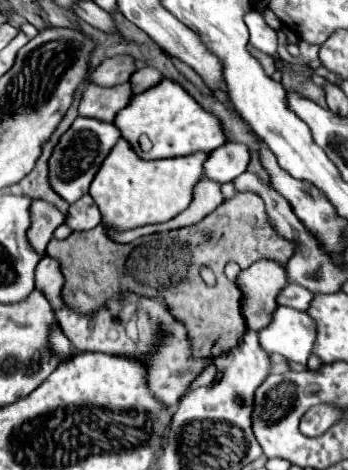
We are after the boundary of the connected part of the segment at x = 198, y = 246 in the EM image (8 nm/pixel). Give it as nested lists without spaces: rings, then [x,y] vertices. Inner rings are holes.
[[[237,192],[199,224],[143,236],[133,244],[117,244],[107,236],[103,226],[97,226],[93,230],[73,232],[65,240],[51,240],[47,256],[61,262],[65,276],[63,300],[75,312],[91,314],[109,298],[121,296],[123,292],[135,292],[147,298],[161,296],[177,320],[187,318],[183,324],[191,332],[195,356],[217,358],[233,348],[247,330],[239,302],[241,292],[225,278],[225,264],[237,262],[239,268],[249,268],[253,262],[269,258],[285,266],[295,252],[293,248],[293,242],[279,236],[271,226],[263,200],[253,192]],[[203,266],[213,270],[217,278],[215,286],[207,286],[201,280],[199,270]]]

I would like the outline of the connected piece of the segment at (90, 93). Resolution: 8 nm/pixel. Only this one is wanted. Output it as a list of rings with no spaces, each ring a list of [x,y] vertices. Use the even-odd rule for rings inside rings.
[[[129,82],[111,88],[89,84],[79,104],[79,116],[113,122],[117,112],[131,104],[131,98],[133,98],[133,90]]]

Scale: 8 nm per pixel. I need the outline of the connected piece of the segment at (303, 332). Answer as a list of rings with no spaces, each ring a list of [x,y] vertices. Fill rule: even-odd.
[[[279,306],[269,328],[259,332],[259,340],[269,354],[283,354],[297,364],[307,364],[315,338],[315,320],[307,312],[289,306]]]

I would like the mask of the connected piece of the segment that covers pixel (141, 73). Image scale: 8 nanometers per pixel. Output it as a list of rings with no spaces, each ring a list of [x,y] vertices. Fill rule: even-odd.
[[[141,68],[131,76],[131,84],[135,88],[135,92],[145,92],[147,88],[157,86],[163,80],[163,74],[157,68]]]

